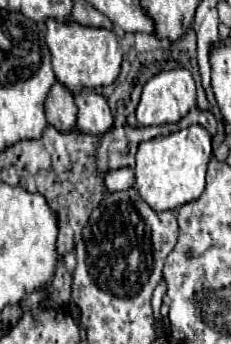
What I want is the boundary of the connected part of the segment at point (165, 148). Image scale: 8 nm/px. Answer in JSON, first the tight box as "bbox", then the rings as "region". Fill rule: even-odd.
{"bbox":[135,124,211,212],"region":[[[197,124],[169,136],[141,142],[137,150],[135,188],[155,212],[181,208],[183,204],[197,200],[205,190],[205,172],[211,156],[211,136]]]}

